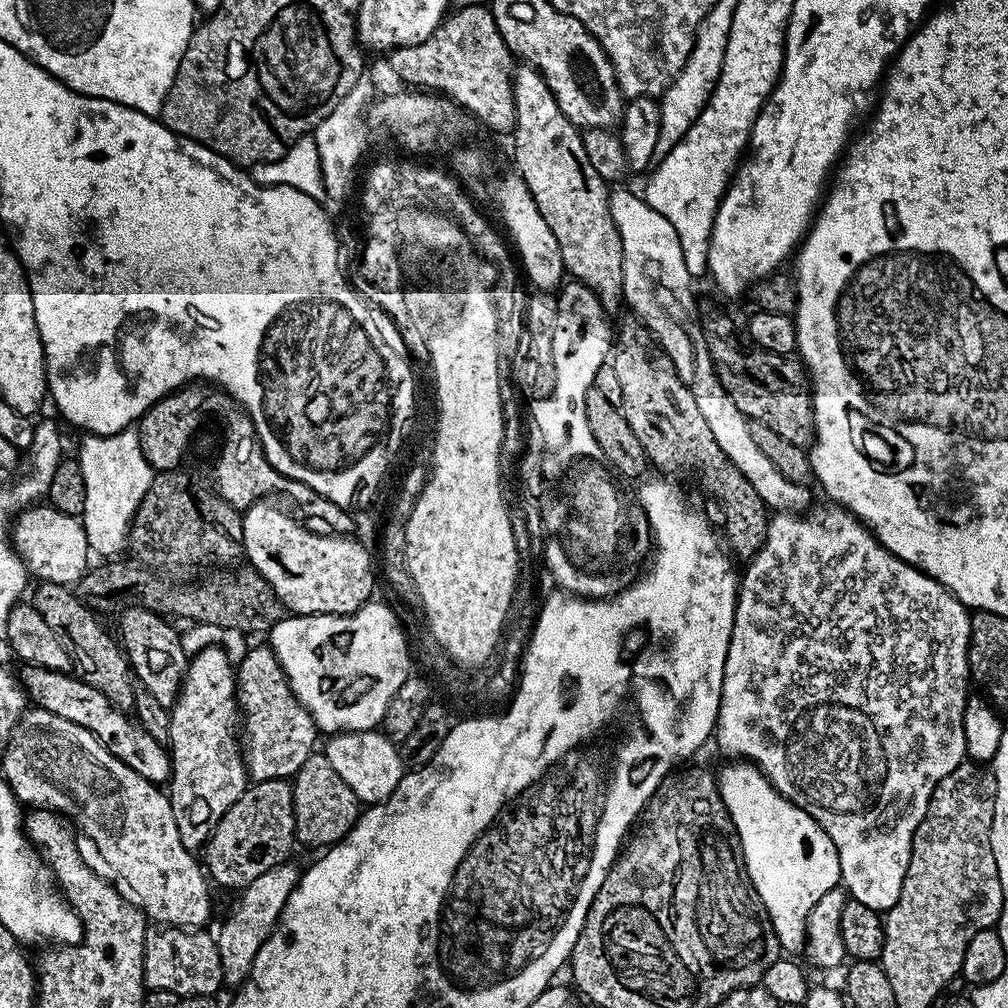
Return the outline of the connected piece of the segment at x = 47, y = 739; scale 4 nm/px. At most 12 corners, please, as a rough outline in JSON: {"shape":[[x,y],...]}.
{"shape":[[25,711],[21,805],[92,839],[149,921],[200,930],[210,880],[163,787],[86,726]]}

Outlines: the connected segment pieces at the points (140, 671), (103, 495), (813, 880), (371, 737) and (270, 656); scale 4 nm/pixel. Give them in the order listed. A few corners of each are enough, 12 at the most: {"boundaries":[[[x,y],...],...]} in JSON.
{"boundaries":[[[143,606],[119,613],[132,675],[171,706],[189,657],[181,633]],[[135,427],[85,435],[80,517],[89,549],[114,558],[152,485]],[[755,764],[718,772],[780,947],[841,883],[830,834]],[[383,731],[322,748],[361,805],[394,794],[406,769]],[[271,647],[234,668],[244,762],[282,780],[313,755],[311,714]]]}

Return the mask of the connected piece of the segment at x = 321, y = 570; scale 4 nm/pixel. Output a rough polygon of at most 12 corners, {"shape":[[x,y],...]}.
{"shape":[[249,503],[242,552],[289,613],[349,616],[372,556]]}

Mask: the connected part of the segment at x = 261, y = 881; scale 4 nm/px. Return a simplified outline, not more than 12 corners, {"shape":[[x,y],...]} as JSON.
{"shape":[[289,862],[237,895],[215,933],[225,985],[248,979],[300,880]]}

